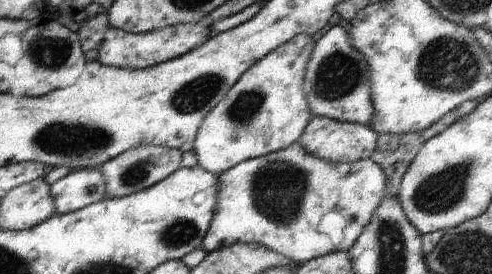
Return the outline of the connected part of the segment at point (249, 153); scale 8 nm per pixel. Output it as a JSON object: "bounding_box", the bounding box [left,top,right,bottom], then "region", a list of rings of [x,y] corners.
{"bounding_box":[193,35,315,175],"region":[[[297,35],[257,61],[235,82],[225,99],[203,119],[193,142],[198,164],[213,175],[238,163],[283,151],[298,141],[312,118],[303,81],[315,41]]]}

